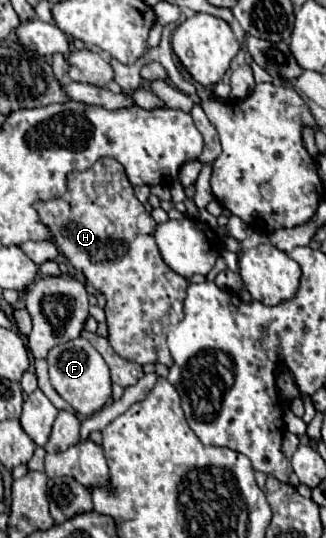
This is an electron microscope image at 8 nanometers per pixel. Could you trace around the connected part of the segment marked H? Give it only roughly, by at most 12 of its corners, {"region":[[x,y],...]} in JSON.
{"region":[[121,163],[37,201],[57,249],[107,297],[113,349],[173,365],[187,279]]}

